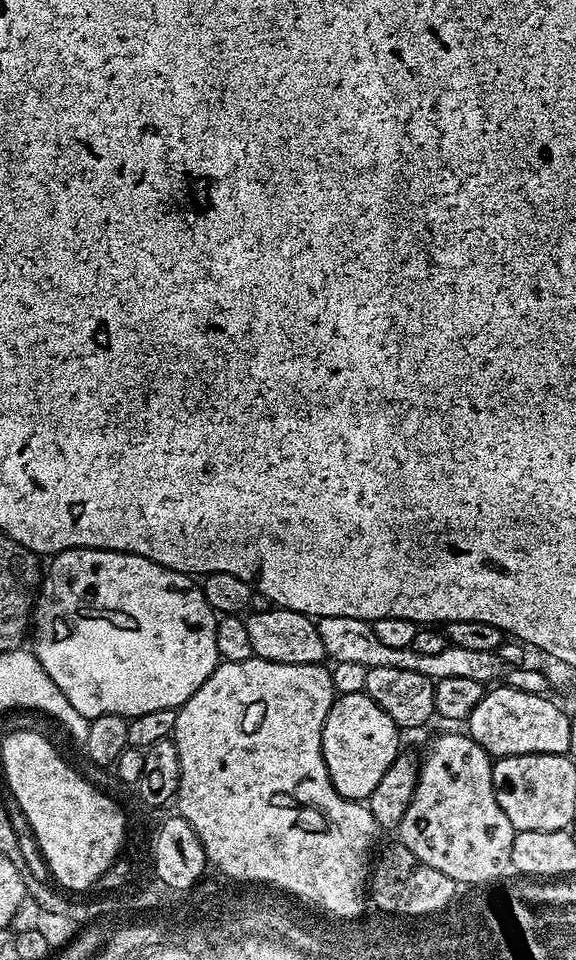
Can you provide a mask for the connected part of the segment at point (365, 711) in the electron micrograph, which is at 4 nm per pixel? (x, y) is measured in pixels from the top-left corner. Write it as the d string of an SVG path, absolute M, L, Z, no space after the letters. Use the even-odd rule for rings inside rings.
M367 692L337 695L320 735L320 753L324 756L334 790L347 800L367 801L378 782L382 782L386 770L390 770L397 756L401 755L400 736L401 729L397 728L390 714L378 707Z

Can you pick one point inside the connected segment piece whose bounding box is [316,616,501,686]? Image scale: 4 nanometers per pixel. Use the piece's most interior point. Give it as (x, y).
(345, 639)

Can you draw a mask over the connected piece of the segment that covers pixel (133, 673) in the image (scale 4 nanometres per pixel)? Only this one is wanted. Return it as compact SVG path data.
M65 550L48 568L48 577L39 585L40 597L35 598L36 609L30 612L30 648L36 661L46 670L46 674L66 694L66 702L78 710L78 714L91 722L100 716L122 716L135 718L151 712L167 712L179 709L206 682L222 657L216 641L217 613L212 611L204 597L204 589L199 583L192 584L193 577L182 572L173 572L171 568L163 568L153 560L141 556L133 556L131 552L113 552L111 550Z

